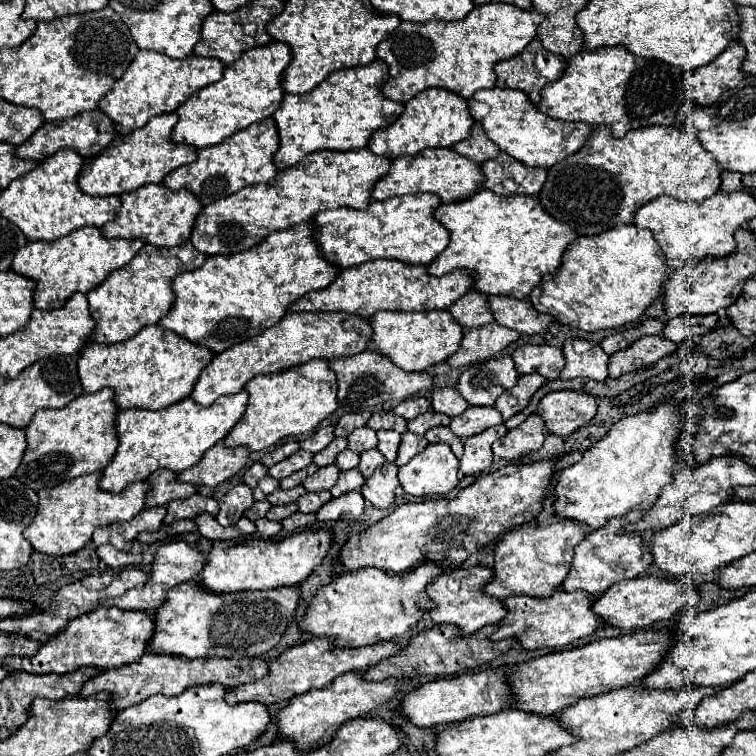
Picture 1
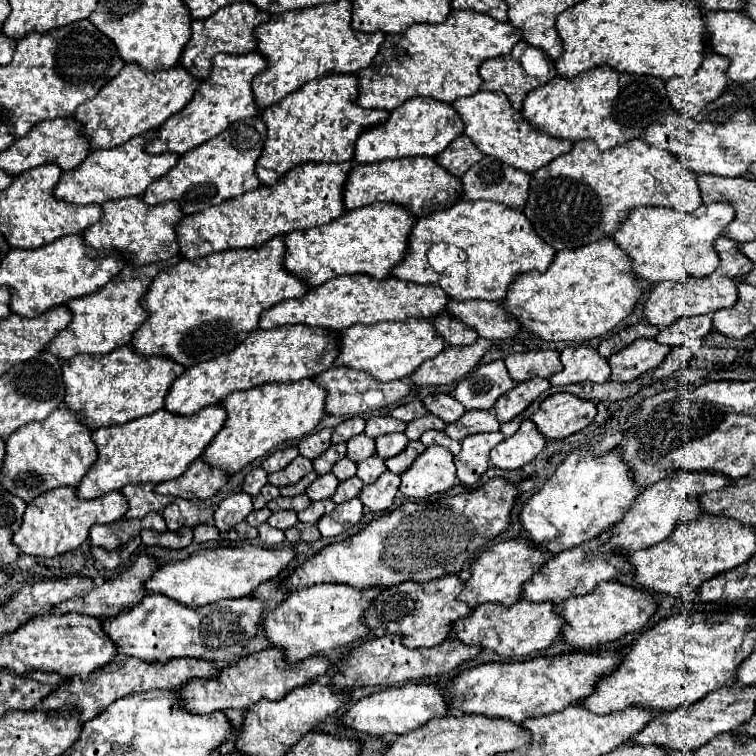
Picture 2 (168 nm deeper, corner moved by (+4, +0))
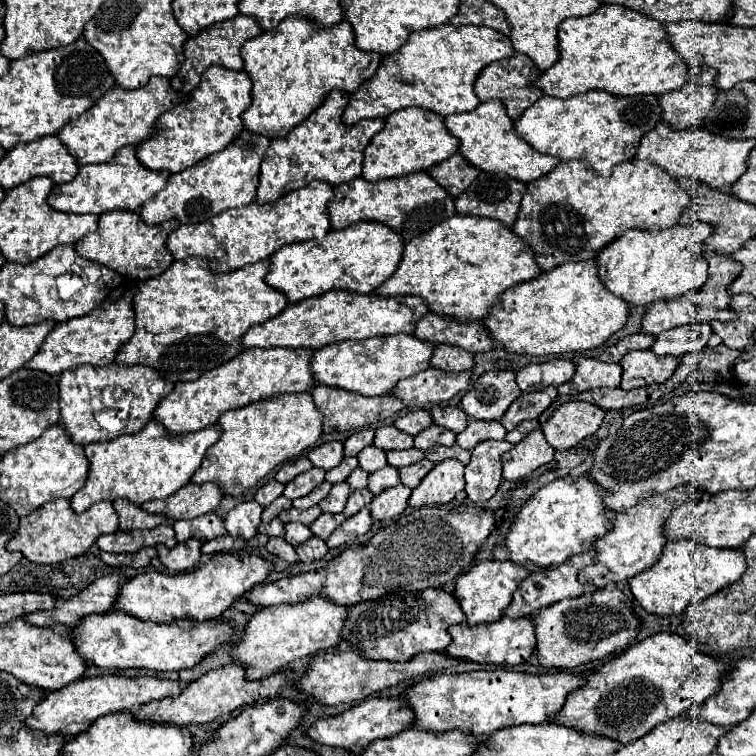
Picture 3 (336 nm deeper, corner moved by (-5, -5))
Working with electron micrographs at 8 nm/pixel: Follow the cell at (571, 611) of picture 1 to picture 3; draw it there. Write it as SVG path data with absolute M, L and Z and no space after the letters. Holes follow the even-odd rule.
M501 617L495 623L469 627L467 623L451 625L449 629L451 645L447 647L447 655L461 659L461 661L473 661L481 665L519 665L527 661L533 655L535 649L535 625L529 617L521 619L509 619Z

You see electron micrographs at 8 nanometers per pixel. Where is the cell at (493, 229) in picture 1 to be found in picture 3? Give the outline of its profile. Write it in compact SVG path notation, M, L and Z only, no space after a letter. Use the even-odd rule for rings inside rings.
M453 215L405 245L395 273L375 289L375 295L415 295L427 303L429 313L479 321L505 289L539 275L531 249L509 227L487 217Z

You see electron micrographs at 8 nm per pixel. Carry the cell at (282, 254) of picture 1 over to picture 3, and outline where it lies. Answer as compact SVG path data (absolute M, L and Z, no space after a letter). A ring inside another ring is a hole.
M199 257L173 261L171 267L163 271L159 277L151 277L137 285L137 293L133 297L135 335L121 347L121 353L115 355L115 363L119 365L139 363L151 367L163 379L175 383L175 381L195 381L197 377L201 377L201 373L233 359L243 351L241 337L249 327L269 321L287 307L285 295L275 293L275 289L267 287L267 283L263 281L267 269L269 259L229 273L211 273L207 261Z

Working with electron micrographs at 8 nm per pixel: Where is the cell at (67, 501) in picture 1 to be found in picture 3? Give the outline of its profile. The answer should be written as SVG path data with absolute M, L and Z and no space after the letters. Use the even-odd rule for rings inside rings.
M51 499L31 515L21 517L19 529L15 537L7 543L9 551L21 551L33 563L61 563L65 559L79 557L89 551L89 547L97 541L99 535L115 533L117 527L117 513L109 501L99 501L83 513L73 513L67 499Z

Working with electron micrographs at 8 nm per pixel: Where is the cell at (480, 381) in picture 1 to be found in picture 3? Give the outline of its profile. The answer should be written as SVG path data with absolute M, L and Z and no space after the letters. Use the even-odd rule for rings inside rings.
M487 371L463 395L461 409L469 419L497 421L519 395L513 371Z

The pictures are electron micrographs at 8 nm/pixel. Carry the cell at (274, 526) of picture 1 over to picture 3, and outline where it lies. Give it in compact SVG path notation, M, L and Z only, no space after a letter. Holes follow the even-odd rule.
M271 537L269 543L267 543L267 551L269 551L271 555L277 555L277 557L289 561L289 563L295 563L295 561L297 561L295 549L293 549L283 537Z

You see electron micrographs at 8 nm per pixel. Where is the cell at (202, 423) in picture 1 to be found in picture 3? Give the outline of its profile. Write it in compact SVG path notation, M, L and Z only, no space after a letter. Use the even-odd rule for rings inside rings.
M149 421L139 433L127 437L115 437L107 443L85 445L83 451L89 461L89 475L85 485L71 497L71 509L83 513L97 501L129 499L141 505L151 499L165 499L189 483L191 475L199 469L205 451L219 439L219 427L207 427L181 437L171 437L163 431L163 425Z

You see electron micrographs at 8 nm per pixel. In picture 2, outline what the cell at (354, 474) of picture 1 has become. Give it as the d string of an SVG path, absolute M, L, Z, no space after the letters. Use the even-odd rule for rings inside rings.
M352 476L352 478L348 478L348 480L344 480L344 482L338 484L338 488L336 488L332 500L334 500L336 504L342 504L342 502L346 502L346 500L358 496L362 486L364 486L364 482L362 482L358 476Z

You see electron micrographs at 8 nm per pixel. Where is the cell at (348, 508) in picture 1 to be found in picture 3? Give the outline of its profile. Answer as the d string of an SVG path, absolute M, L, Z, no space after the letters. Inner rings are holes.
M367 507L361 509L357 515L349 517L339 529L335 529L335 533L327 539L329 549L337 549L337 547L341 547L341 545L353 543L357 537L365 535L365 533L371 529L371 523L373 523L373 519L371 519L369 509L367 509Z

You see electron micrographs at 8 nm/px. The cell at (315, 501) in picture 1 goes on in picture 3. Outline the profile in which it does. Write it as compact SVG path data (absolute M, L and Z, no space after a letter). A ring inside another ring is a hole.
M323 513L315 523L311 523L309 529L313 531L315 537L327 541L327 539L331 537L331 533L333 533L343 521L345 521L345 515L343 515L343 513L337 513L337 515L327 515L327 513Z

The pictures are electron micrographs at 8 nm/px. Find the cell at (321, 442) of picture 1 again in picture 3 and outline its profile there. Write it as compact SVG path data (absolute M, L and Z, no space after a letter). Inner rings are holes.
M327 441L327 443L311 449L307 453L307 457L311 459L311 463L315 467L329 471L343 461L343 445L341 445L341 441Z

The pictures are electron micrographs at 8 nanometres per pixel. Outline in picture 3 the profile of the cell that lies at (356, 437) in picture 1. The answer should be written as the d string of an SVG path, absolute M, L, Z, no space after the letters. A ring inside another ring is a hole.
M375 445L363 449L363 451L357 455L357 459L359 459L359 465L361 465L367 473L373 473L373 471L383 469L383 467L387 465L385 451L379 449L379 447L375 447Z

